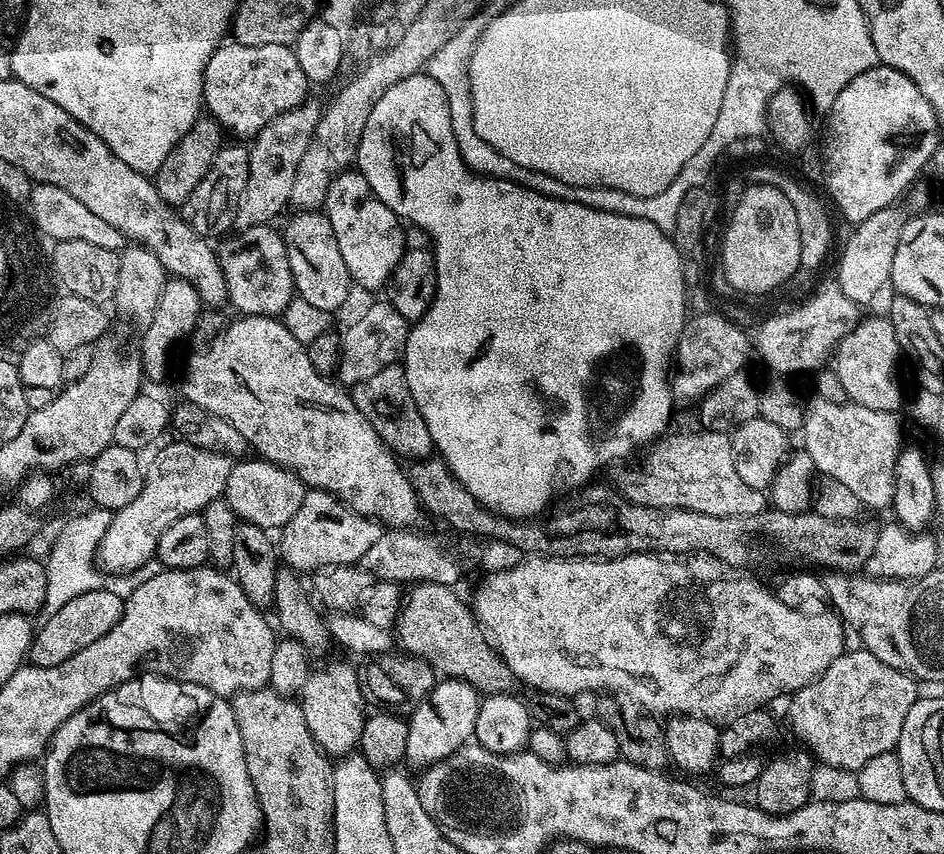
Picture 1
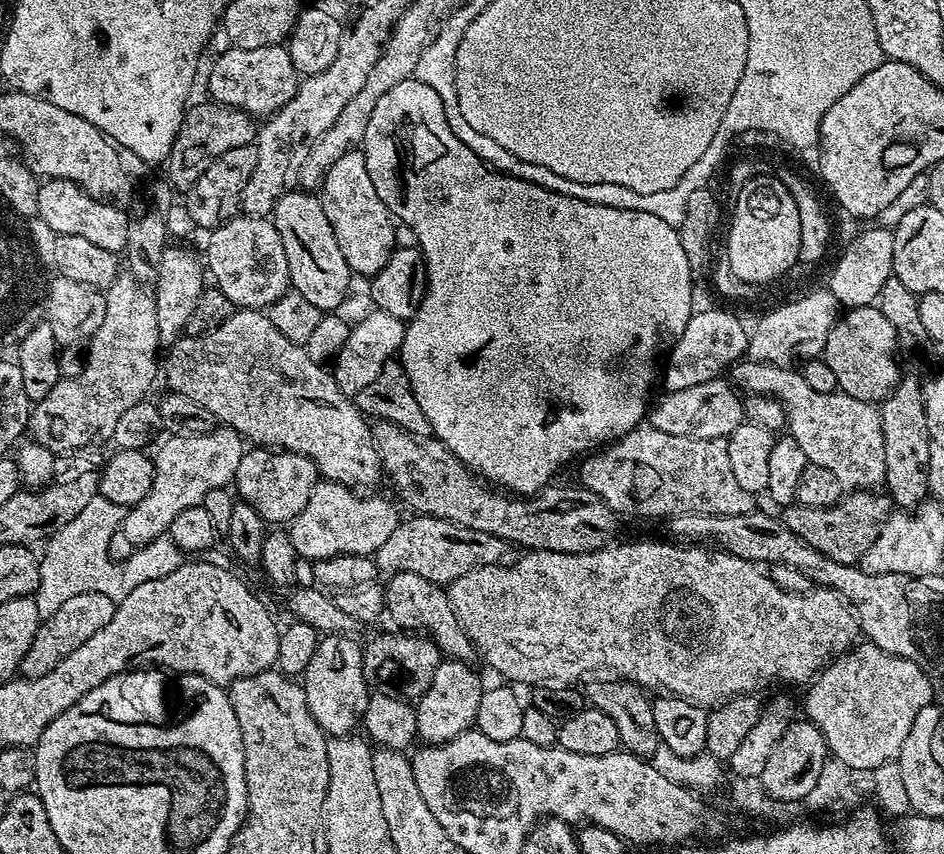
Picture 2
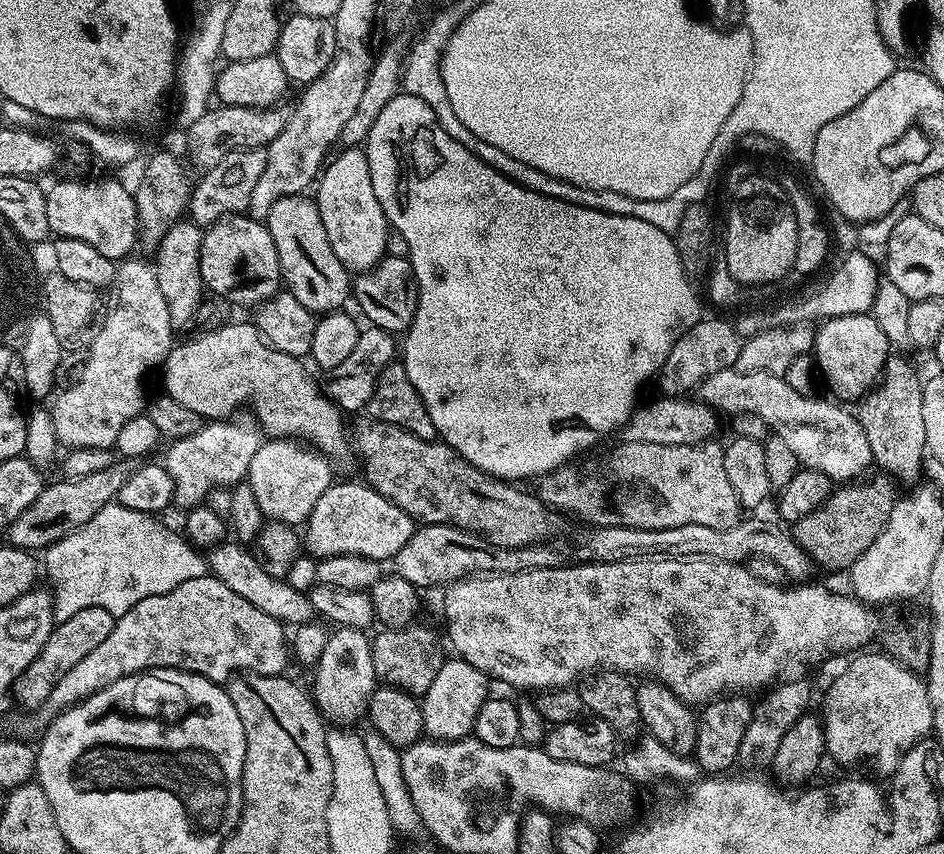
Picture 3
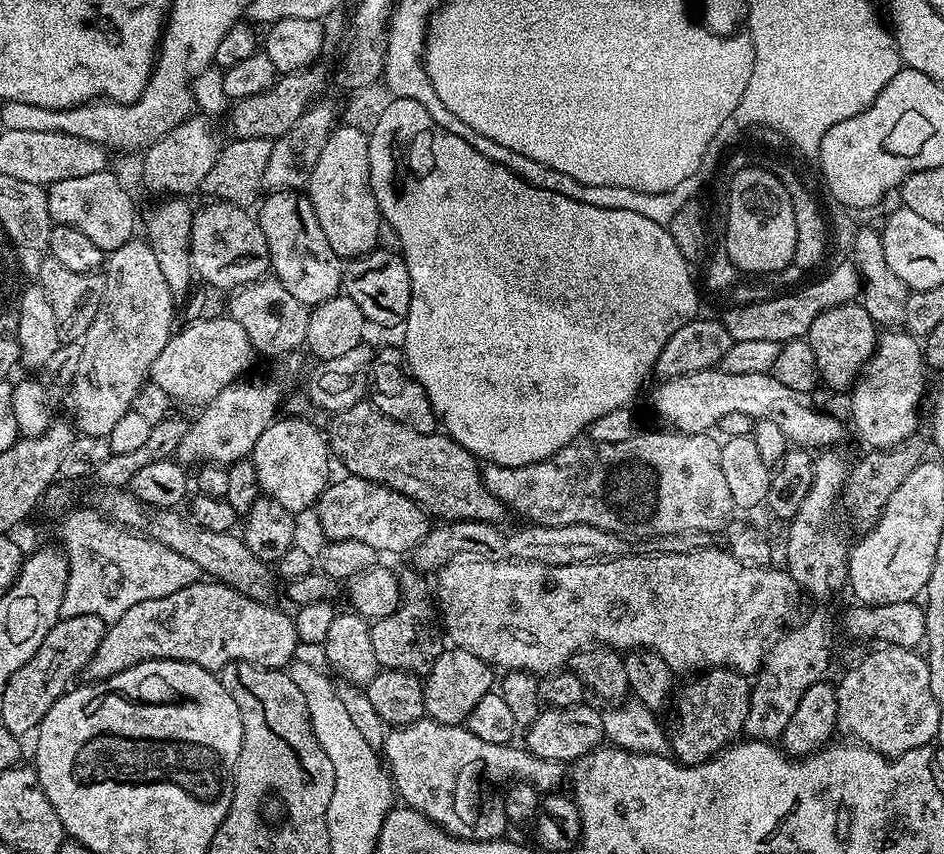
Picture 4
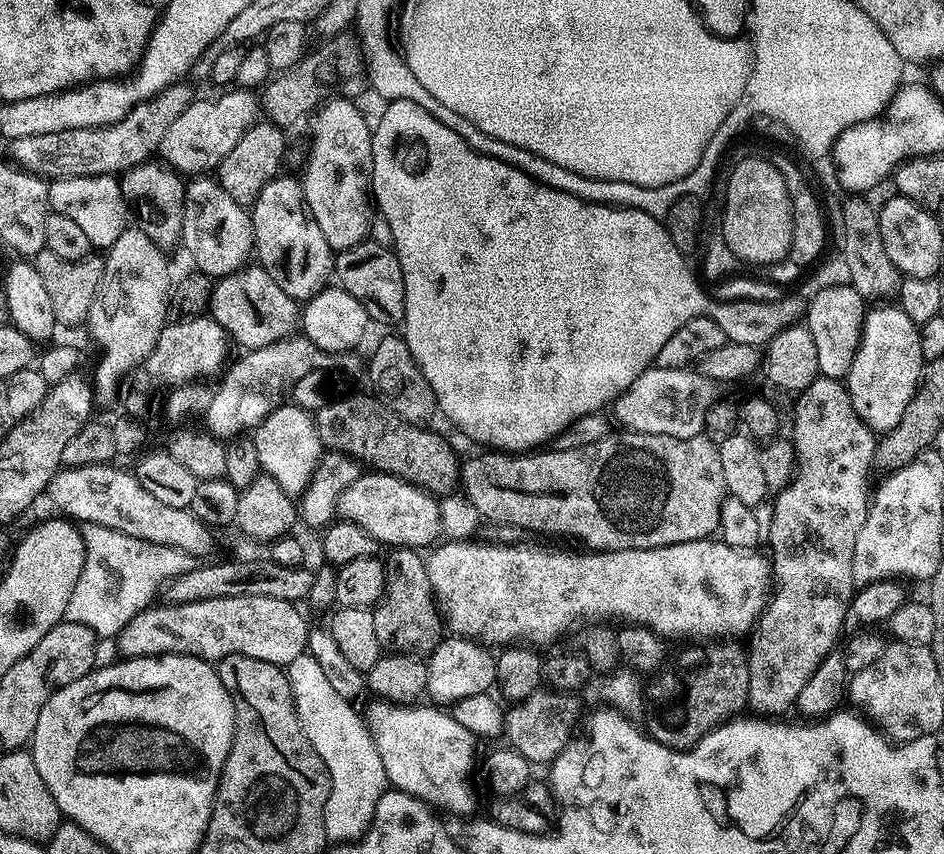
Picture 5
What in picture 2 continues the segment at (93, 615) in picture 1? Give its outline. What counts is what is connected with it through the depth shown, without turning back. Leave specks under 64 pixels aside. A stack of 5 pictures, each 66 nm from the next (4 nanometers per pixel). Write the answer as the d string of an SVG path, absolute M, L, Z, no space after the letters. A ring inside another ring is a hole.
M99 591L86 592L70 598L49 620L43 621L41 628L34 634L34 642L30 642L30 650L26 650L20 663L19 675L24 678L40 678L47 675L57 664L61 664L67 656L76 651L79 645L85 644L106 629L112 623L117 607L117 601L101 595Z

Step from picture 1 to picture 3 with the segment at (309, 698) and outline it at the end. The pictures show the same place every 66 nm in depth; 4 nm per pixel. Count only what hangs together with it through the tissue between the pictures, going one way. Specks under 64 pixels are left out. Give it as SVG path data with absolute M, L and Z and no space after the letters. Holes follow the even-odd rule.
M340 626L328 637L325 648L314 661L316 682L312 689L314 700L325 713L328 712L337 720L337 725L352 726L359 716L368 711L368 700L372 691L378 686L374 674L374 658L372 645L367 631ZM328 711L328 712L327 712Z

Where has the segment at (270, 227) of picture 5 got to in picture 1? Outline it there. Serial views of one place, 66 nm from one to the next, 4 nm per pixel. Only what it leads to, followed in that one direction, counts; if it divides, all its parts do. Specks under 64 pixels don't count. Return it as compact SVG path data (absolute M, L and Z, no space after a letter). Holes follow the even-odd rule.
M320 210L297 211L294 216L282 228L282 235L288 246L295 295L306 298L306 302L318 306L318 310L339 313L339 308L348 300L348 291L354 288L354 281L350 270L346 270L346 262L342 262L338 238L334 238L334 226L330 226L328 217Z

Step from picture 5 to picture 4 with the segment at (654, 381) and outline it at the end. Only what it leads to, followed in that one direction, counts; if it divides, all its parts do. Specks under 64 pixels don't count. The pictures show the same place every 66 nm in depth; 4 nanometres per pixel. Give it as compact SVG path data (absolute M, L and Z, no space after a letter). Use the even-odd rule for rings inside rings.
M719 367L707 368L694 374L679 376L673 380L660 380L657 388L652 392L652 408L665 420L669 429L678 432L708 432L716 426L726 414L741 413L753 418L769 420L782 428L788 435L789 441L794 445L797 440L816 440L816 436L824 436L828 440L828 432L832 432L832 424L828 424L828 414L819 412L807 404L805 397L799 392L792 392L788 387L782 386L772 372L762 374L730 374Z

